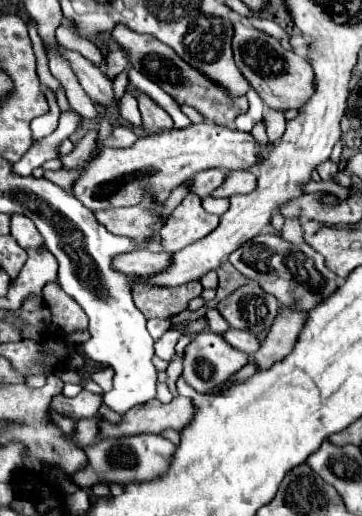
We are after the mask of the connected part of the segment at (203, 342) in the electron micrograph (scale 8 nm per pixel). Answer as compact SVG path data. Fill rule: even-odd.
M200 332L192 338L192 342L186 346L186 352L184 352L184 380L200 394L206 394L210 392L214 386L226 382L234 372L238 372L244 364L248 362L248 354L232 348L232 346L226 346L226 342L222 340L220 334L214 334L214 332Z

